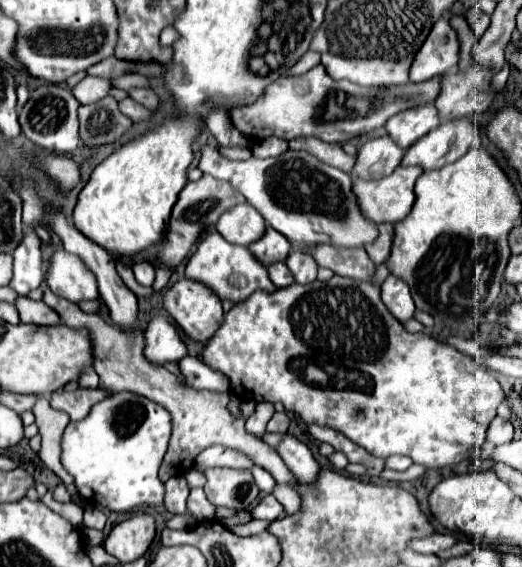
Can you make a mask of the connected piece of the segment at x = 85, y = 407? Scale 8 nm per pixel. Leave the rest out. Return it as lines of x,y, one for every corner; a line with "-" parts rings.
82,387
78,391
56,391
56,393
52,393
50,405
54,409
66,411
72,417
72,421
80,421
106,395
108,393
102,389
82,389

